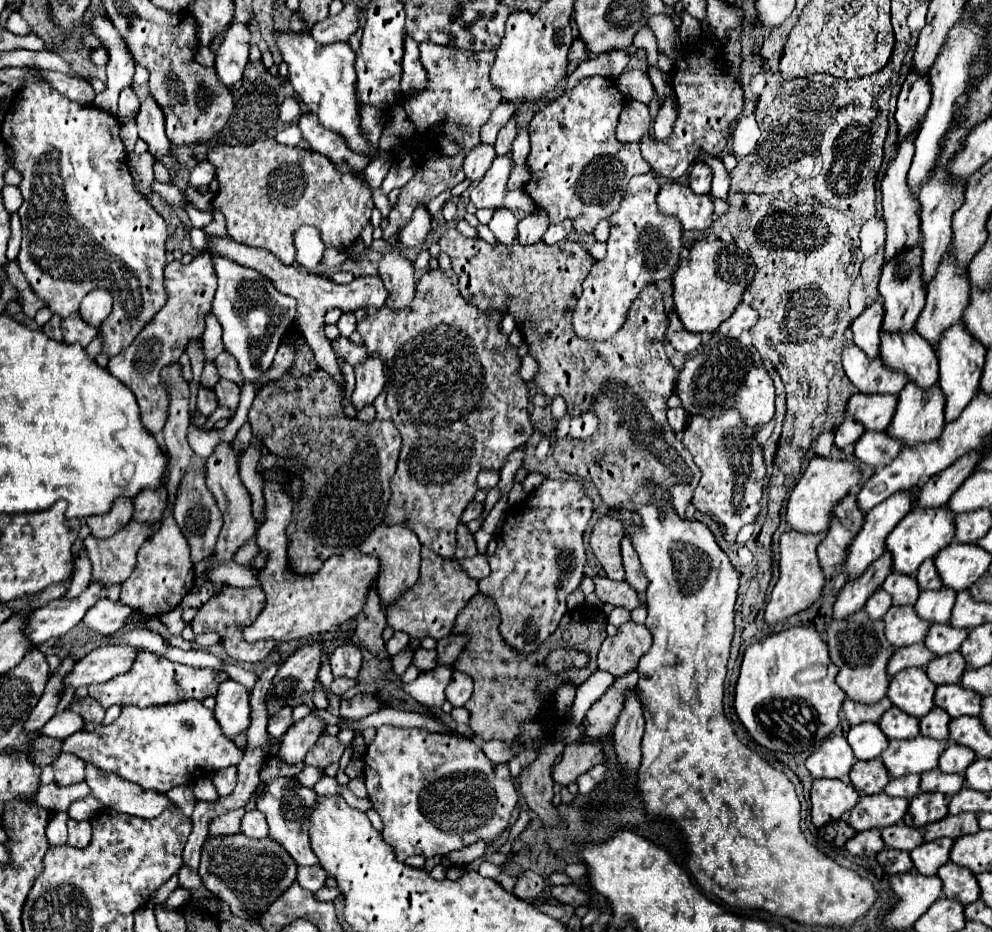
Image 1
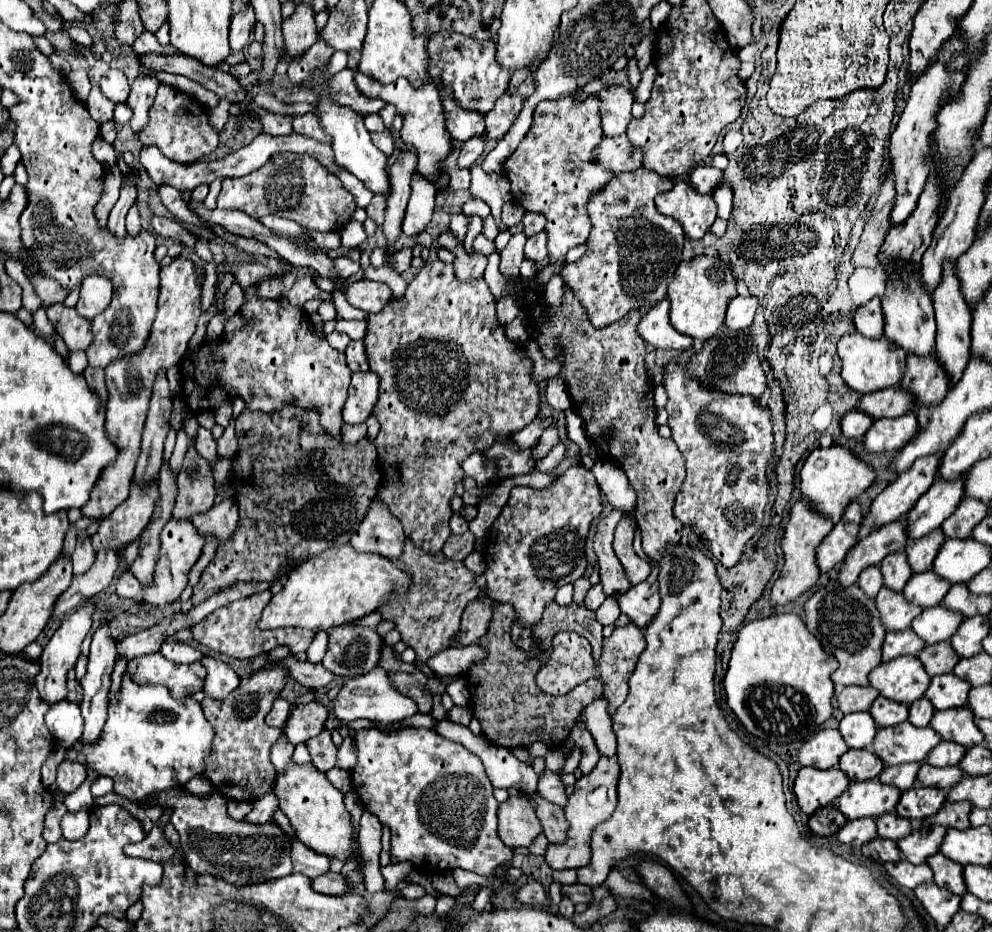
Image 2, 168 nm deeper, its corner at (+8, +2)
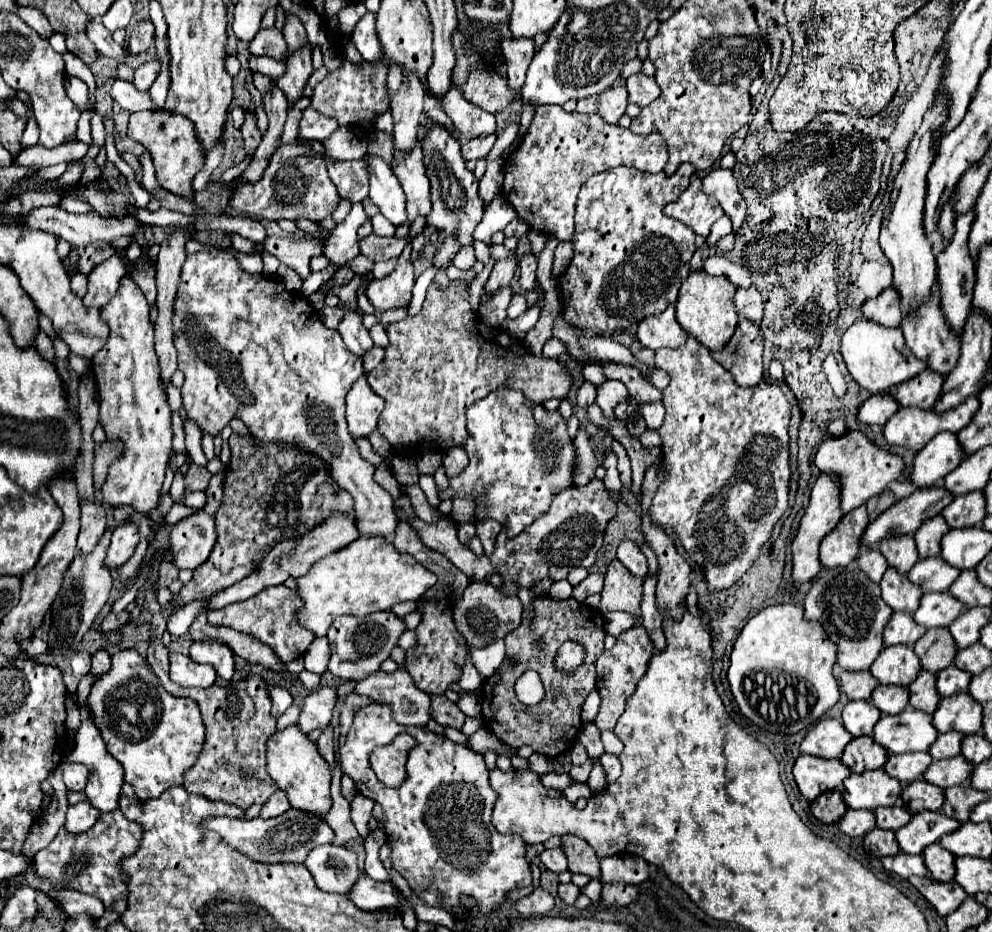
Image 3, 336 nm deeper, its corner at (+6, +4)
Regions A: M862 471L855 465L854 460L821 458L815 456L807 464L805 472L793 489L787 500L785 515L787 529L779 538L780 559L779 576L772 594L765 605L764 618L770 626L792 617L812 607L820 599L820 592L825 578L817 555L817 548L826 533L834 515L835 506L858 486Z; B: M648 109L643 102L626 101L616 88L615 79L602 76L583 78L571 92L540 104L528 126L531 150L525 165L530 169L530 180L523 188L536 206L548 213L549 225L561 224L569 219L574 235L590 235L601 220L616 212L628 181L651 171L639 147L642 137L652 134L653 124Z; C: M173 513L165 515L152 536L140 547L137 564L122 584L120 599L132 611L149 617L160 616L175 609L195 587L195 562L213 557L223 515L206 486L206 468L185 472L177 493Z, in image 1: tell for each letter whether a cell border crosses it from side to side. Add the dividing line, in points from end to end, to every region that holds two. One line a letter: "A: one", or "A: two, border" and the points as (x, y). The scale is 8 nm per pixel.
A: two, border (788, 528), (804, 533), (826, 531)
B: two, border (626, 101), (620, 109), (616, 120), (614, 135), (619, 141), (638, 143)
C: two, border (172, 514), (177, 526), (189, 543), (190, 559), (194, 563)

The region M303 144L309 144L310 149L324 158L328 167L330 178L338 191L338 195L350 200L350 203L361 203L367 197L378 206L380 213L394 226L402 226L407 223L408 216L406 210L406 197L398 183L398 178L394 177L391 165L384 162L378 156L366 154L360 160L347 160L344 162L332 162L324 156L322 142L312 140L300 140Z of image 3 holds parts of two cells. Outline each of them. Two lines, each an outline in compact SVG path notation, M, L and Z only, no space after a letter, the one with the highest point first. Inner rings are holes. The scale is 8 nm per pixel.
M300 140L309 144L310 149L324 158L330 178L338 191L338 195L350 200L350 203L361 203L369 197L369 167L365 157L360 160L332 162L324 156L322 142Z
M365 155L369 167L369 197L394 226L407 223L406 197L391 165L378 156Z

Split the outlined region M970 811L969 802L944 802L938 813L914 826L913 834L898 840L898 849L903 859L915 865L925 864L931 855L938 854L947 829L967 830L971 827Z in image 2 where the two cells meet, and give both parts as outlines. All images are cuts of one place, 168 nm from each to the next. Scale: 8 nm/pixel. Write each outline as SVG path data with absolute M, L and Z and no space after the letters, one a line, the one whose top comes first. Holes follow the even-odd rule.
M944 802L943 808L932 817L925 818L919 823L923 828L942 826L945 829L956 828L956 830L967 830L971 827L969 815L971 804L969 802Z
M916 825L913 834L898 840L898 849L908 862L915 865L925 864L931 855L938 854L946 833L947 829L942 826L923 828Z

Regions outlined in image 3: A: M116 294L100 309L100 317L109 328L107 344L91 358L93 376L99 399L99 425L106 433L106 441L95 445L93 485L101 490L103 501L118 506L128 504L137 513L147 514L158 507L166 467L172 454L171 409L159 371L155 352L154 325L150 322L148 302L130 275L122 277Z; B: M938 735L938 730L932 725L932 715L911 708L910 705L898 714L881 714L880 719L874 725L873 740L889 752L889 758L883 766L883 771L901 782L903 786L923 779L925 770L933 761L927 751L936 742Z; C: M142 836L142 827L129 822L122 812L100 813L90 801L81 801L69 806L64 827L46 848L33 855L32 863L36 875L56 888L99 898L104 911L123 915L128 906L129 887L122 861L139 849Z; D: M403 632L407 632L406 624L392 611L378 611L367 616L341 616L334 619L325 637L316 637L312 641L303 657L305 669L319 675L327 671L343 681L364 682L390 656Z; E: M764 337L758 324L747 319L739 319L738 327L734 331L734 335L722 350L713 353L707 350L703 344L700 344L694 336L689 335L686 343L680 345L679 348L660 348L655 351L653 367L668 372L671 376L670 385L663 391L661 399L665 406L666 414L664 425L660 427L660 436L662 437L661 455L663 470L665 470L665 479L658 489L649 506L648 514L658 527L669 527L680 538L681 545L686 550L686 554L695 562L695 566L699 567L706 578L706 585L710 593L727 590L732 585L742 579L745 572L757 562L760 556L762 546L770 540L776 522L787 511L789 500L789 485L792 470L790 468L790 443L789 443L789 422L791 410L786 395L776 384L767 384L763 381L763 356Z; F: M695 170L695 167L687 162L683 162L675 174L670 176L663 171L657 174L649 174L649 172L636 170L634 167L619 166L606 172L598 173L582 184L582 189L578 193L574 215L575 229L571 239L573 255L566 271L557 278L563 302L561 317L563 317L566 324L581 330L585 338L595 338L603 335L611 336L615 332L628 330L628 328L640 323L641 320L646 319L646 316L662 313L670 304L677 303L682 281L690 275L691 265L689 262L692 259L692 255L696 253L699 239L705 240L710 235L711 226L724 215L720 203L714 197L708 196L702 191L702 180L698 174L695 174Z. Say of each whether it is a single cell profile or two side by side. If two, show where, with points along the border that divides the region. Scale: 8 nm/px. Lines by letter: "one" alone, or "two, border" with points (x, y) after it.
A: two, border (107, 440), (115, 440), (120, 450), (108, 466), (100, 489)
B: two, border (926, 752), (905, 751), (900, 754), (889, 755)
C: two, border (100, 813), (97, 820), (86, 831), (74, 833), (65, 827), (63, 828)
D: two, border (325, 637), (330, 651), (326, 665), (327, 670)
E: two, border (713, 353), (712, 356), (739, 385), (753, 386), (763, 381)
F: two, border (694, 172), (686, 187), (674, 201), (663, 208), (663, 211), (684, 223), (698, 239)

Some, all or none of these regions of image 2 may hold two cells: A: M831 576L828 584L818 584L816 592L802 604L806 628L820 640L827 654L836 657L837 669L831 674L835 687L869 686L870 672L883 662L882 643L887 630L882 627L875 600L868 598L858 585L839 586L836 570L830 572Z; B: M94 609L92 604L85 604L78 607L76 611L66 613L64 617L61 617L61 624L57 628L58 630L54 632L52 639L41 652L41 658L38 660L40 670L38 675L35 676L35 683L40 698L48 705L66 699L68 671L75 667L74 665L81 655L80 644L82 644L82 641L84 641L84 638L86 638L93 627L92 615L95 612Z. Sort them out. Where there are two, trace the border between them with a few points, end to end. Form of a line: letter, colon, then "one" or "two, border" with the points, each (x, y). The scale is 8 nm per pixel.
A: one
B: one

